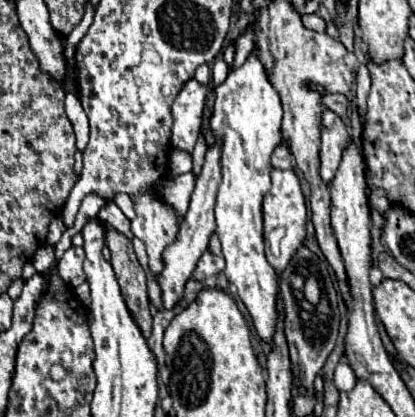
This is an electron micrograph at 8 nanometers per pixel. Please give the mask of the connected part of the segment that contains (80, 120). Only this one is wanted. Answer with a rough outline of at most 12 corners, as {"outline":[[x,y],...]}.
{"outline":[[73,92],[65,96],[65,112],[75,128],[77,148],[89,142],[89,120]]}

